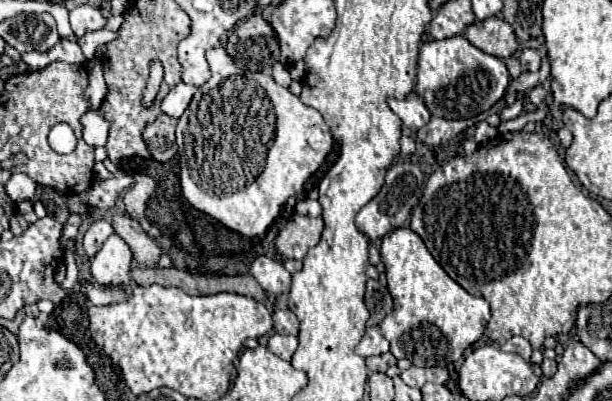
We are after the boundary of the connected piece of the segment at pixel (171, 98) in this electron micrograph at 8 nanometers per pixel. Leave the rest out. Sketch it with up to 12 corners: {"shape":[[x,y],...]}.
{"shape":[[184,81],[162,99],[162,111],[180,117],[200,87]]}

